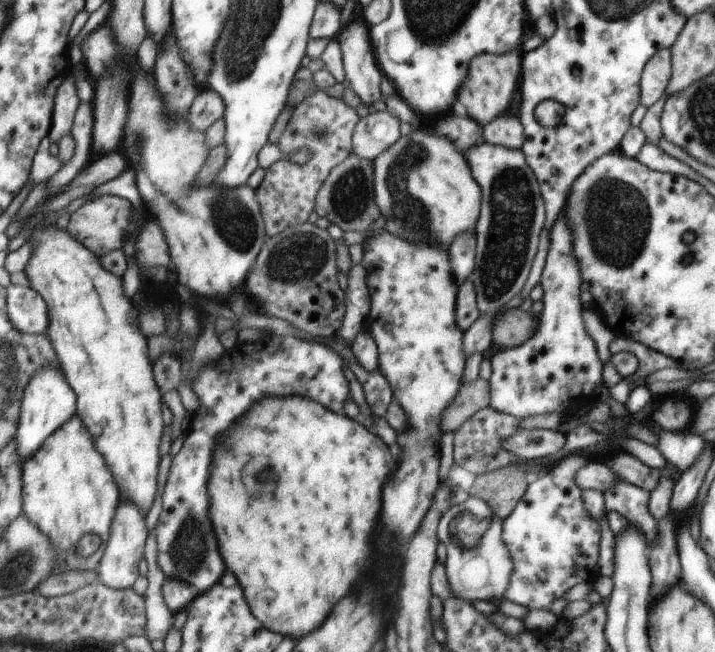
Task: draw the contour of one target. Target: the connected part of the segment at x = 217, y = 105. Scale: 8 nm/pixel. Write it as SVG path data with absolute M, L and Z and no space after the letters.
M205 87L191 108L189 120L191 120L191 124L195 124L195 128L207 131L214 122L224 118L225 113L226 104L223 97L215 89Z

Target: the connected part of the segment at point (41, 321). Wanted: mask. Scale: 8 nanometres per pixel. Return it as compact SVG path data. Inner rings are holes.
M28 283L8 286L8 315L22 333L47 335L51 322L48 304Z

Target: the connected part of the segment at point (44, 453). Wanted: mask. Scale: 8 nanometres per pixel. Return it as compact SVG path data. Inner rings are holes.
M79 416L71 418L60 426L30 457L24 460L24 512L41 530L44 530L55 542L62 564L57 574L69 574L71 571L96 572L111 538L113 520L120 505L120 492L115 484L115 476L107 466L103 454L95 448L93 436L85 428ZM86 534L95 534L103 540L101 548L91 556L77 556L75 552L78 542Z

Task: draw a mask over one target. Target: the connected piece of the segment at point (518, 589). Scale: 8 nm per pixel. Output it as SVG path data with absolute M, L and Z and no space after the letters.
M575 451L563 457L543 476L531 477L523 500L513 508L511 516L499 523L501 544L505 544L513 562L508 590L501 596L503 601L513 602L527 608L528 611L547 610L549 604L556 598L561 598L568 588L579 583L591 583L599 576L596 566L599 526L589 514L589 510L586 510L581 488L575 481L576 470L587 462L587 456L579 452Z

